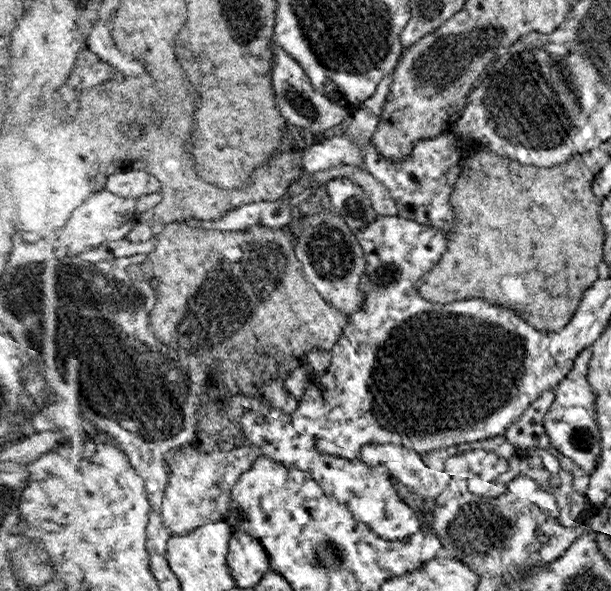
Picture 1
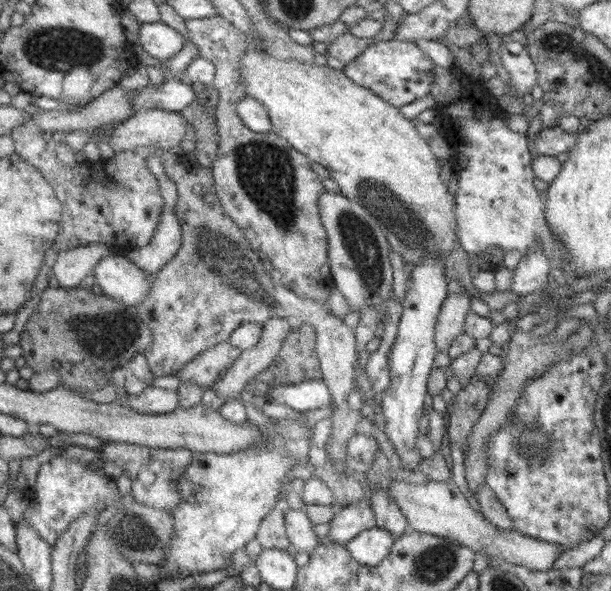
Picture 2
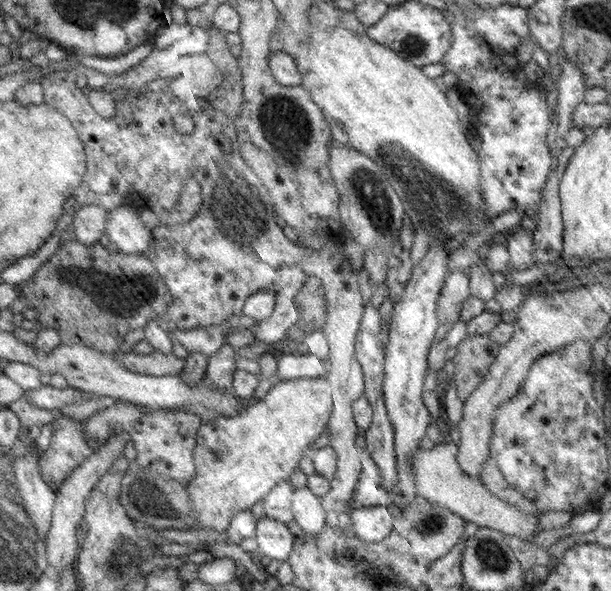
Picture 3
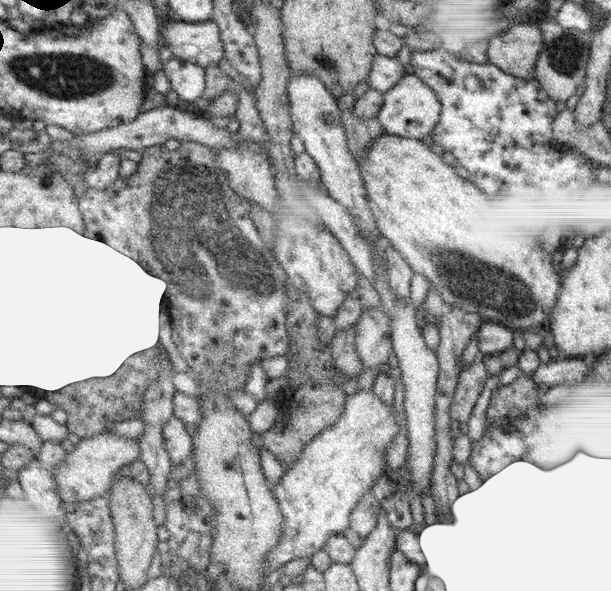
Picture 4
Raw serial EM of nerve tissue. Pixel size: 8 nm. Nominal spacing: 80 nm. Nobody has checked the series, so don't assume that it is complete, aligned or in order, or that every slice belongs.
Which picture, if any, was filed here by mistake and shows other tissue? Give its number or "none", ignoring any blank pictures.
1

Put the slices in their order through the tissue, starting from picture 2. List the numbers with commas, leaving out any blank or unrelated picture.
2, 3, 4

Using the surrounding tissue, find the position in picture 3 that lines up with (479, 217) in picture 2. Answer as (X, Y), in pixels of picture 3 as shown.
(495, 183)

